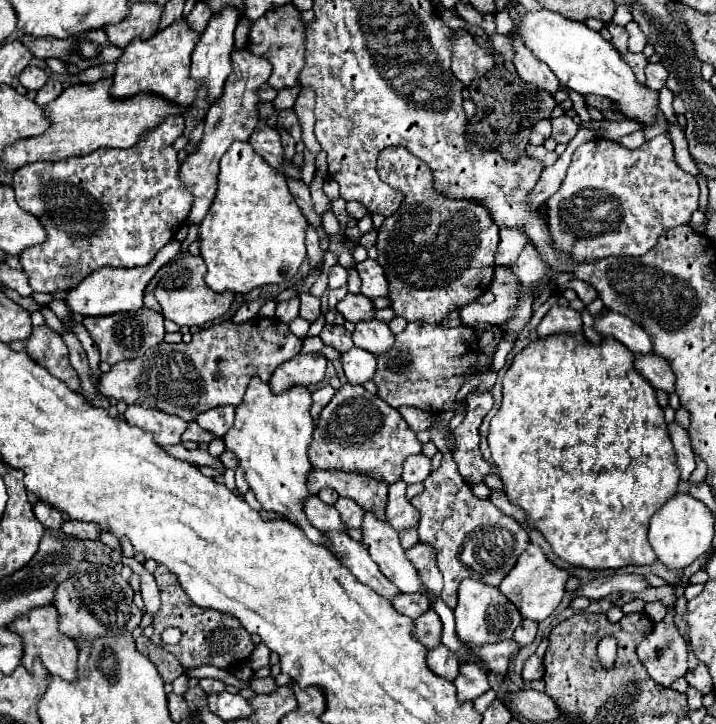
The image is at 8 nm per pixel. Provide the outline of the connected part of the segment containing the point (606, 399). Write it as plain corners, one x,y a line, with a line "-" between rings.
553,335
547,339
539,339
529,343
521,353
515,355
511,367
503,377
503,403
497,415
491,419
489,425
489,449
493,455
493,463
497,467
497,475
503,481
503,491
515,507
521,507
527,515
527,523
541,531
549,541
553,553
569,565
583,567
583,569
619,569
625,565
651,565
657,561
655,551
647,541
649,519
653,513
663,507
663,503
677,493
679,485
679,471
675,467
675,451
673,443
667,435
667,423
663,419
663,409
655,399
655,389
647,383
633,367
633,353
623,347
615,339
603,339
601,345
591,345
579,335

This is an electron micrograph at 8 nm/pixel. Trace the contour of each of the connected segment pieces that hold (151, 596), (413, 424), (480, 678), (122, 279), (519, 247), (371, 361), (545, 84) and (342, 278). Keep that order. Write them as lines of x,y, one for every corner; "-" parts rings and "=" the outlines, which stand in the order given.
123,557
123,563
131,567
133,573
139,575
141,579
141,595
143,595
143,601
145,601
145,611
143,615
143,621
141,621
141,627
149,627
151,625
151,617
155,615
155,609
159,609
159,589
157,589
157,583
153,579
153,575
135,559
135,557
=
399,407
399,411
401,411
403,419
407,421
407,425
413,433
429,429
435,421
433,413
427,413
427,411
421,411
421,409
415,409
415,407
=
461,665
459,677
453,683
457,687
459,703
475,701
477,697
481,697
483,693
487,693
491,689
487,683
487,675
483,671
479,671
479,667
467,667
467,665
=
171,239
157,255
151,263
147,263
147,267
135,267
135,269
115,269
115,267
103,267
99,271
93,271
91,275
87,275
77,287
73,287
71,291
67,291
67,305
73,313
81,313
81,315
91,315
91,317
99,317
99,315
113,315
119,311
139,311
143,307
143,291
147,287
147,283
151,281
151,277
165,265
169,263
173,257
177,257
181,251
181,243
177,239
=
513,227
513,229
501,229
501,243
499,243
499,249
497,249
497,255
495,255
495,263
497,265
513,265
515,259
519,257
519,253
523,251
527,243
527,235
523,229
519,227
=
351,347
349,351
343,353
341,363
343,363
343,371
345,371
347,381
353,385
361,385
375,375
377,357
371,355
369,351
359,349
359,347
=
511,35
511,41
513,41
513,47
517,51
515,55
515,67
517,67
517,73
519,77
529,83
529,85
535,85
551,95
555,95
559,91
559,79
553,75
553,71
545,65
545,63
539,63
539,59
535,59
527,47
523,47
523,43
519,43
519,39
515,39
=
335,265
335,267
329,271
329,287
335,289
335,287
343,287
345,283
347,283
347,271
345,271
345,267

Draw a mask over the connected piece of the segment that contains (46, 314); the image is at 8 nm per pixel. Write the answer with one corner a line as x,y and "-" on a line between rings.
44,307
40,310
40,312
42,313
44,319
45,319
46,325
48,327
50,327
51,329
53,329
55,332
62,335
63,334
63,324
55,316
53,311
51,311
51,309
49,309
49,308

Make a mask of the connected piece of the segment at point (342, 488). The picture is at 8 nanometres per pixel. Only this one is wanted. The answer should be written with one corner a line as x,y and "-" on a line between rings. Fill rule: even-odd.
311,469
307,475
309,493
317,493
323,487
335,489
341,497
355,499
363,509
375,511
379,519
385,519
387,505
387,489
389,485
361,473
345,473
345,471
327,471
327,469

